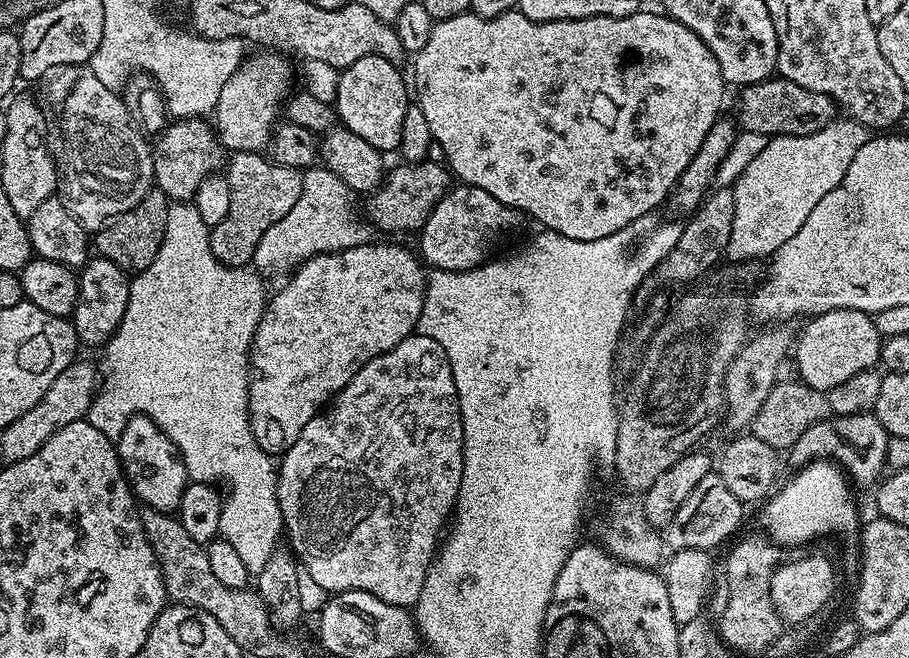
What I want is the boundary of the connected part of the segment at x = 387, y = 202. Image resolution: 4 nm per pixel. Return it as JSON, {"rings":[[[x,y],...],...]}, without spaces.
{"rings":[[[427,160],[419,164],[407,162],[397,163],[397,168],[387,173],[384,183],[367,197],[367,219],[373,225],[377,224],[384,232],[412,232],[415,233],[430,218],[434,206],[453,187],[454,180],[449,169],[443,164],[435,164]]]}

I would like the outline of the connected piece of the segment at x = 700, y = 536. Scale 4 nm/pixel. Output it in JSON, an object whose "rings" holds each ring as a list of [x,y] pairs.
{"rings":[[[719,471],[708,472],[706,478],[702,478],[702,482],[694,486],[694,490],[690,490],[690,498],[686,498],[682,506],[678,506],[678,514],[674,514],[674,518],[668,523],[667,547],[675,553],[684,550],[715,550],[719,544],[727,545],[737,535],[735,532],[744,520],[744,512],[745,505],[738,498],[734,498],[734,494],[730,494]]]}

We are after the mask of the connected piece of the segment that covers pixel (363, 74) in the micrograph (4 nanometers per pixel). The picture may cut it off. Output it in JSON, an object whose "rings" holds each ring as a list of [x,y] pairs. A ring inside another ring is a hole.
{"rings":[[[381,56],[358,58],[349,68],[343,69],[338,78],[335,110],[339,123],[349,128],[358,138],[363,138],[385,154],[395,153],[402,138],[402,118],[410,103],[410,88],[404,85],[393,61]]]}

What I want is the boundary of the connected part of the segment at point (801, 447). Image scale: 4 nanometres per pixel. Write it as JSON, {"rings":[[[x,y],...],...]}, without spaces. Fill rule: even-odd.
{"rings":[[[872,412],[849,416],[829,415],[827,420],[810,426],[810,430],[806,430],[806,434],[802,434],[802,438],[798,438],[798,442],[787,449],[786,456],[796,470],[816,461],[831,461],[843,469],[853,485],[875,485],[886,472],[884,459],[888,438],[888,431]]]}

